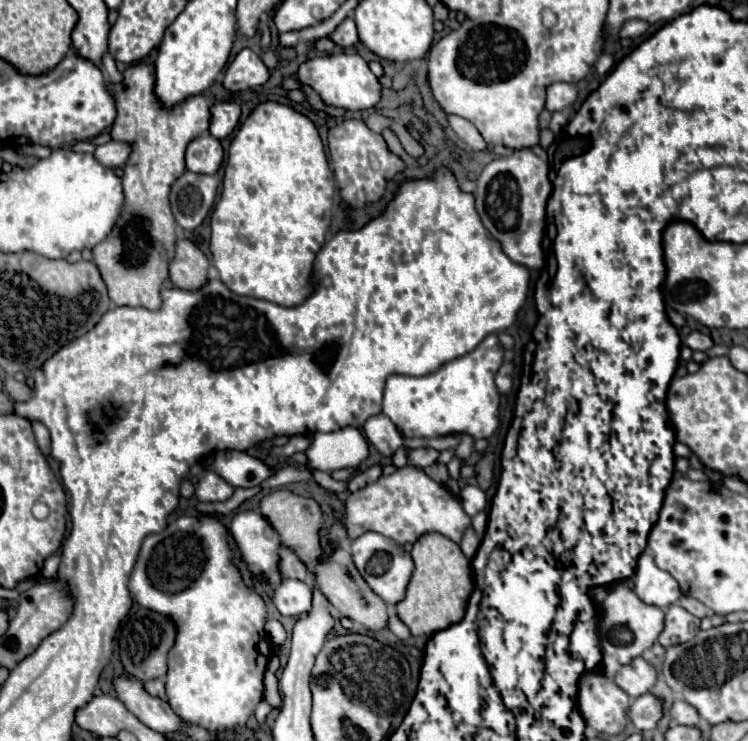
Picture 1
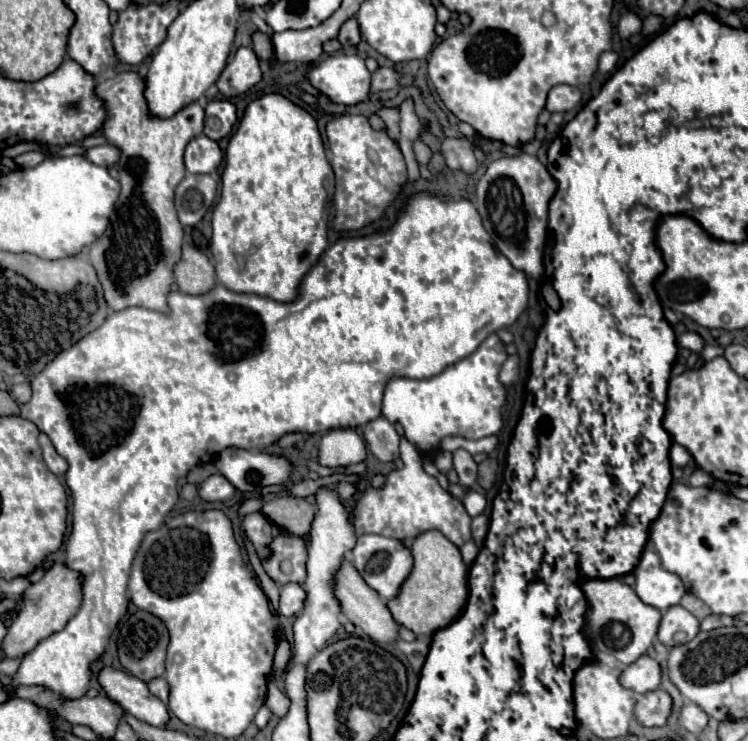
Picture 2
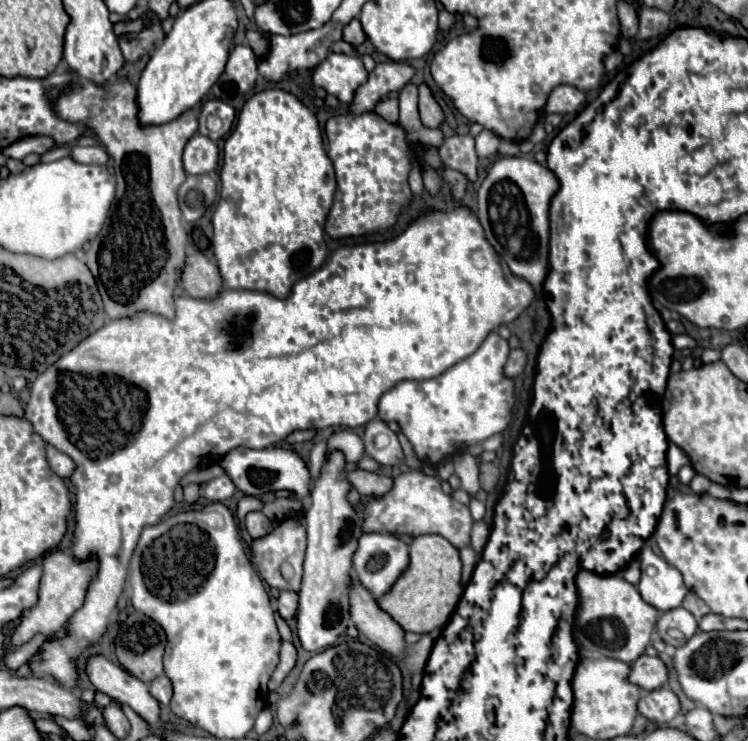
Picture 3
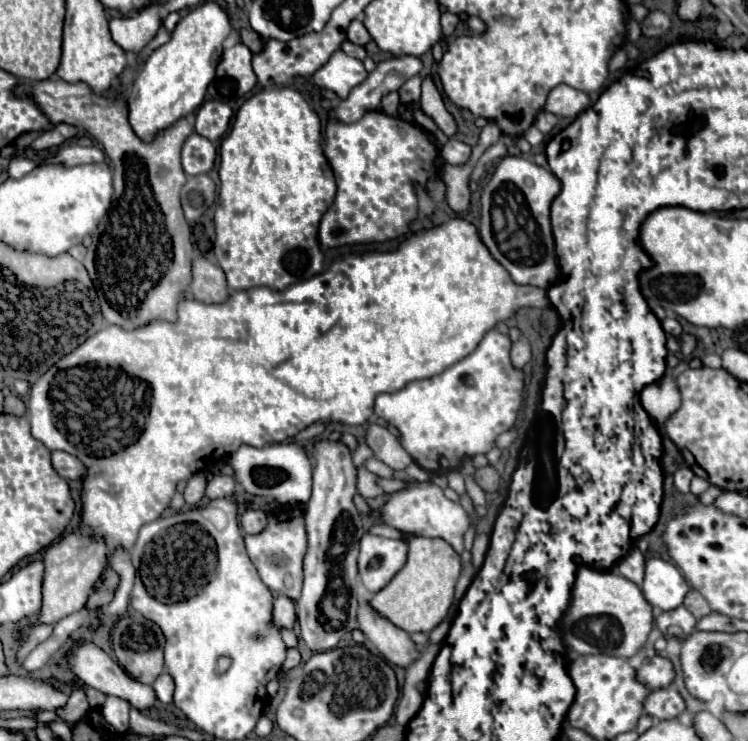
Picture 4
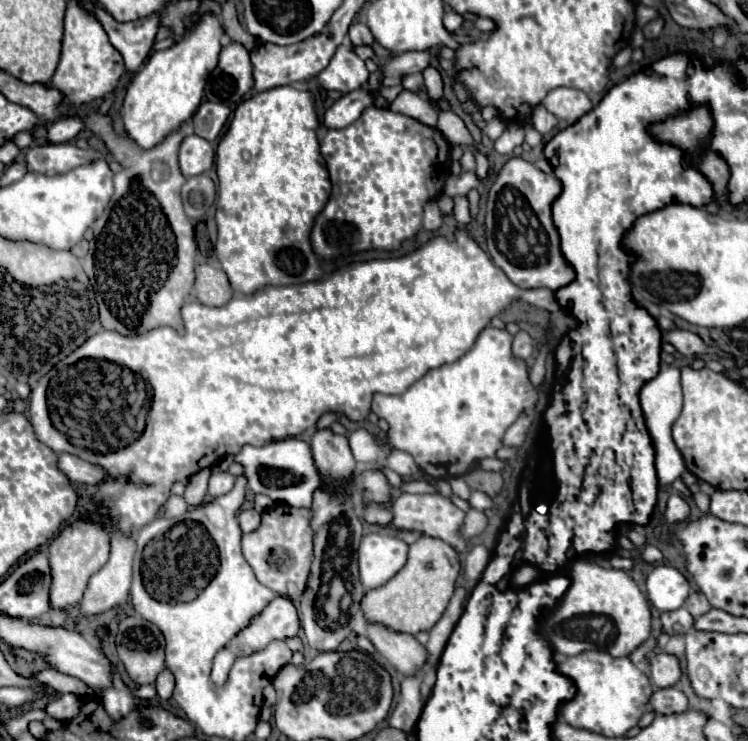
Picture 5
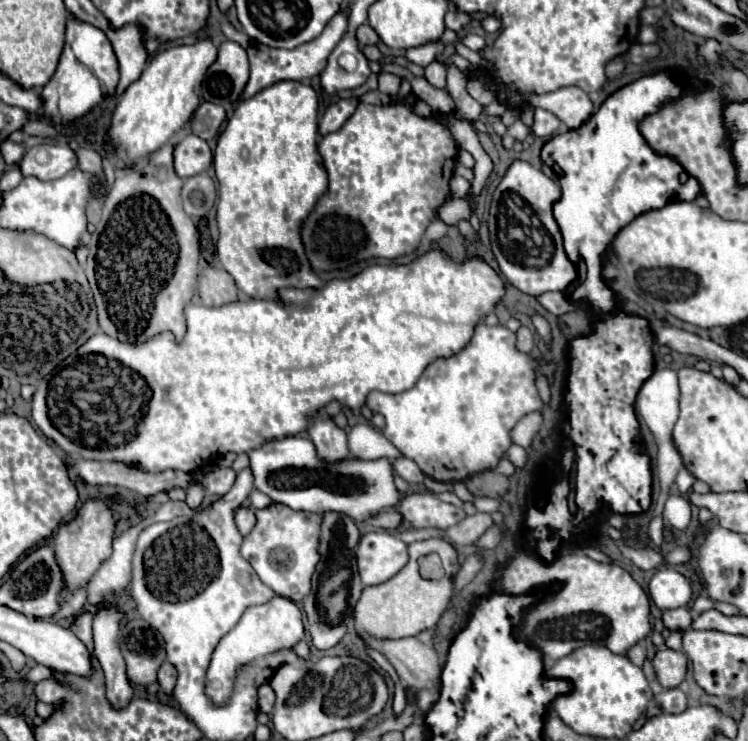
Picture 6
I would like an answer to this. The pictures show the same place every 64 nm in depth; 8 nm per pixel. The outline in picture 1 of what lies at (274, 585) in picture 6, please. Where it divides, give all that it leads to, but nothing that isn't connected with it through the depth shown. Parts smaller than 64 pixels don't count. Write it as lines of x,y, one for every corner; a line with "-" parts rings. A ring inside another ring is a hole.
284,548
280,550
280,574
282,578
296,578
296,580
306,580
308,570
304,566
304,562
300,562
300,558
296,558
296,554
292,554
292,550

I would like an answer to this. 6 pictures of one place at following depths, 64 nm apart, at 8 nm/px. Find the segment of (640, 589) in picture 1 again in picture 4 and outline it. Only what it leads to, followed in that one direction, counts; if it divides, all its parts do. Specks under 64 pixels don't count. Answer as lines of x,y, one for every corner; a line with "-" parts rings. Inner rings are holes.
648,556
646,558
646,570
644,570
644,582
642,582
642,592
644,598
658,610
674,610
682,606
686,592
690,586
684,582
684,576
680,570
658,558
658,556

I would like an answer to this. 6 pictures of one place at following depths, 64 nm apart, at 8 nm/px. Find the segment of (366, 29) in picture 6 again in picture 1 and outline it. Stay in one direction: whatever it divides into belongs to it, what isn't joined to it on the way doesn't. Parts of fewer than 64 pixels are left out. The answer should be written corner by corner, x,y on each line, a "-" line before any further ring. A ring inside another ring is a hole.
346,16
342,20
342,24
330,34
330,40
342,48
350,48
354,44
358,44
358,32
356,32
356,24
350,16

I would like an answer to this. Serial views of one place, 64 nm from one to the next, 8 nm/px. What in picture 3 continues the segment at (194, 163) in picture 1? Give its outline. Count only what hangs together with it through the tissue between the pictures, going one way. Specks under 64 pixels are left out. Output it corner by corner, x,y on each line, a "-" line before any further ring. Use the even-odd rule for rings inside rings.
194,134
184,148
184,170
188,174
208,174
218,166
218,146
202,134

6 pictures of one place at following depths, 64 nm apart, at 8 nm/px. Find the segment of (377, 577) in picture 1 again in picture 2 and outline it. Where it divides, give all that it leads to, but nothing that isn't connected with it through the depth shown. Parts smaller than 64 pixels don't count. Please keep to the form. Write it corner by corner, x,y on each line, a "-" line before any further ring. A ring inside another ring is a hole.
380,534
358,536
356,546
350,552
350,560
352,560
354,568
360,572
360,576
366,580
366,584
370,588
374,588
380,594
380,598
384,598
384,602
398,596
400,586
408,578
408,574
412,572
412,564
414,564
410,550
400,540
386,538

